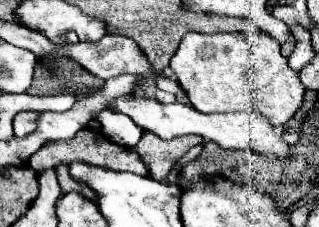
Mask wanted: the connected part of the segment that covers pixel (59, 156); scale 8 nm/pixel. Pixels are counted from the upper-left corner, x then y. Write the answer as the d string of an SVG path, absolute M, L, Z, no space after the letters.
M91 129L79 131L79 135L75 135L75 139L69 139L69 141L47 143L47 147L41 147L29 159L29 167L35 173L43 173L43 171L55 169L61 163L87 163L87 165L97 165L97 167L105 167L105 169L111 169L111 171L119 171L119 173L129 171L129 173L137 173L141 177L149 177L149 167L145 165L143 157L133 147L123 147L123 145L111 143L101 133L95 133Z

